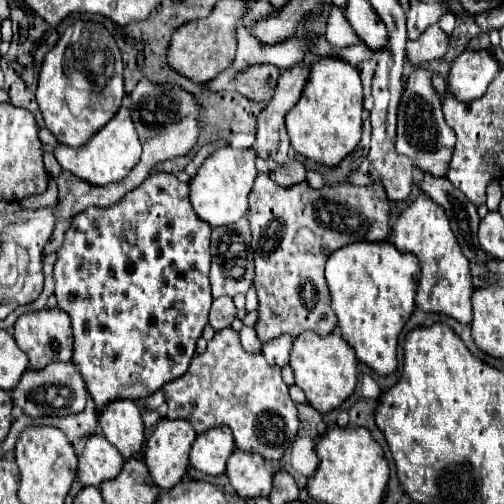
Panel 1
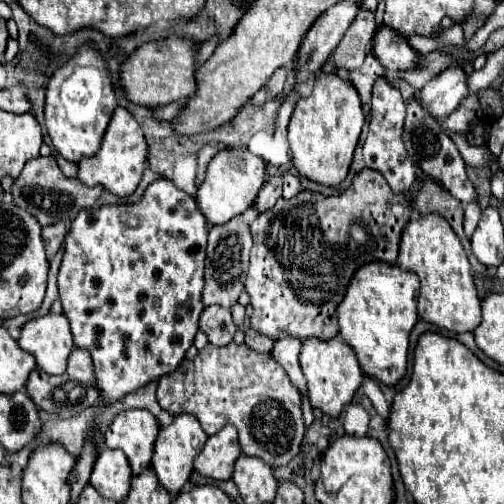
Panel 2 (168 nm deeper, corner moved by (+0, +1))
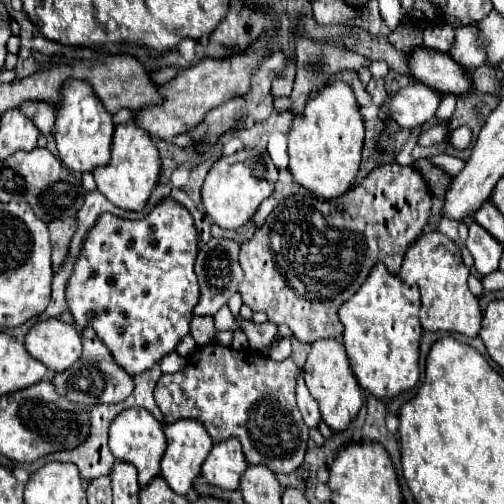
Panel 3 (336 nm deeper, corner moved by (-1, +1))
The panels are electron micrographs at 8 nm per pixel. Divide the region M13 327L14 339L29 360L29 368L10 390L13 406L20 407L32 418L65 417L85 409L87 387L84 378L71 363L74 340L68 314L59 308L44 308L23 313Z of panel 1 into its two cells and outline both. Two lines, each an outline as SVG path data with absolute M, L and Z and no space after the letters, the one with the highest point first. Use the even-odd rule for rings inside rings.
M59 308L47 309L23 313L15 321L14 339L18 347L26 353L29 360L29 368L42 370L49 363L68 363L73 356L73 330L71 319Z
M71 362L49 363L42 370L26 368L18 384L10 390L13 406L20 407L32 418L65 417L77 414L85 409L87 402L87 387L84 378Z

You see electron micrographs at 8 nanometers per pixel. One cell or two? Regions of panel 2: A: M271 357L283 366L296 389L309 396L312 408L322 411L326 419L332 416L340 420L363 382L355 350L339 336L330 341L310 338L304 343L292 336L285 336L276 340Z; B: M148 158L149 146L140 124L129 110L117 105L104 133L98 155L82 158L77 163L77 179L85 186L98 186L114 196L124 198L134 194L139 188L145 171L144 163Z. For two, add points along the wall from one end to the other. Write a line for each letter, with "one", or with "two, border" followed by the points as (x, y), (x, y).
A: two, border (302, 342), (298, 360), (305, 377), (309, 395)
B: one

